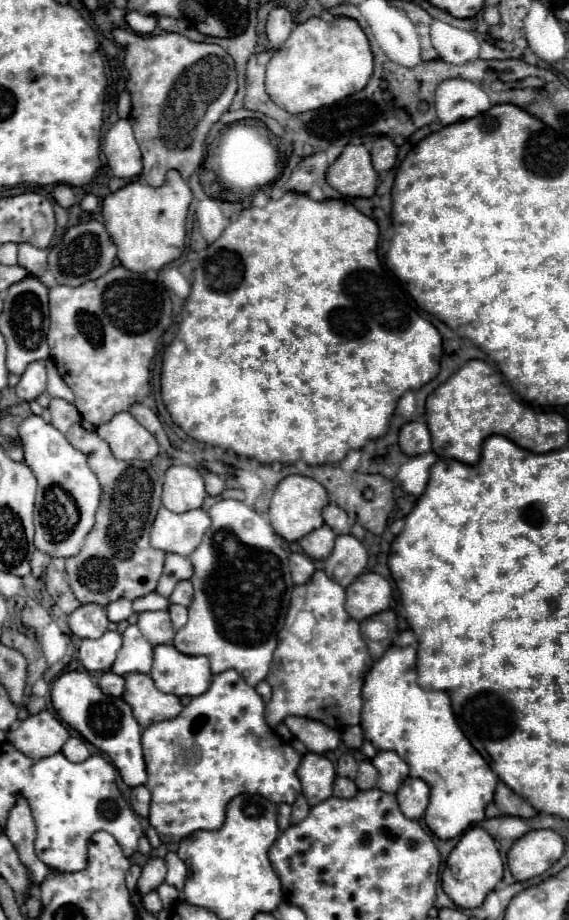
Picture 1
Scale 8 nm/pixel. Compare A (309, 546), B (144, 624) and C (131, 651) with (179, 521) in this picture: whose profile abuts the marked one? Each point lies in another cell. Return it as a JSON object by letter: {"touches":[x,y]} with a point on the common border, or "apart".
{"A":"apart","B":"apart","C":"apart"}

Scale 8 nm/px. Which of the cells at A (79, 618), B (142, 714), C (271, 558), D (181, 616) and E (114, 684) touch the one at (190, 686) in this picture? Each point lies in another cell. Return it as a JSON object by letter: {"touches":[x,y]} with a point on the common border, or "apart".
{"A":"apart","B":{"touches":[159,689]},"C":{"touches":[195,655]},"D":"apart","E":"apart"}

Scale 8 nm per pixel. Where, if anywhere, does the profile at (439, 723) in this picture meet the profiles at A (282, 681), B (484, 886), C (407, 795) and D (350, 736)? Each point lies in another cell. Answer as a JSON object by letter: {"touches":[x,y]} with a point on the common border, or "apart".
{"A":{"touches":[360,693]},"B":{"touches":[469,828]},"C":{"touches":[429,793]},"D":{"touches":[362,732]}}

